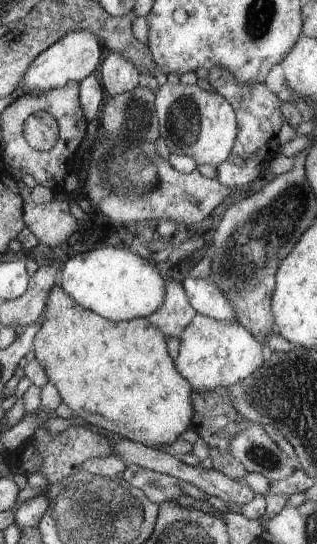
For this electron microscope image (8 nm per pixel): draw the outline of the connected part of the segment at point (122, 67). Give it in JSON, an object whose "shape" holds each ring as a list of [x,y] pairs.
{"shape":[[[109,51],[99,73],[99,80],[108,98],[134,90],[139,86],[139,77],[138,67],[114,51]]]}

